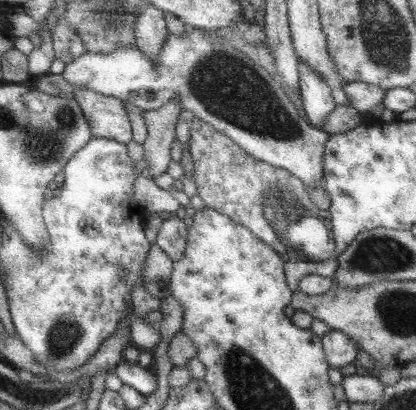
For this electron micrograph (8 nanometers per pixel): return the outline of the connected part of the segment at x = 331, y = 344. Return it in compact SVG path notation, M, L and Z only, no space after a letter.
M331 329L320 340L325 359L330 367L340 369L355 360L356 344L340 330Z

